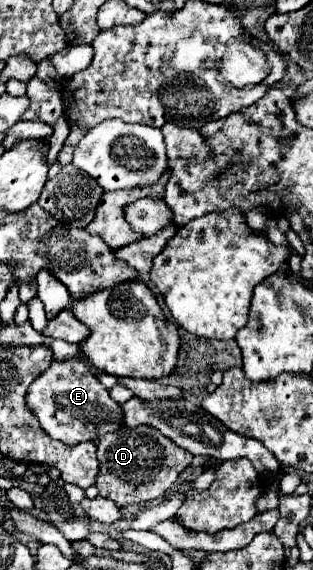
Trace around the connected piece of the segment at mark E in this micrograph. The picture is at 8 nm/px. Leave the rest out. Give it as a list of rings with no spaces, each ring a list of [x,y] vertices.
[[[71,358],[65,362],[53,362],[29,388],[27,404],[31,412],[39,418],[45,432],[51,438],[65,444],[79,444],[85,440],[97,440],[107,432],[115,432],[123,424],[121,408],[111,400],[109,392],[101,386],[91,368],[79,360]]]

